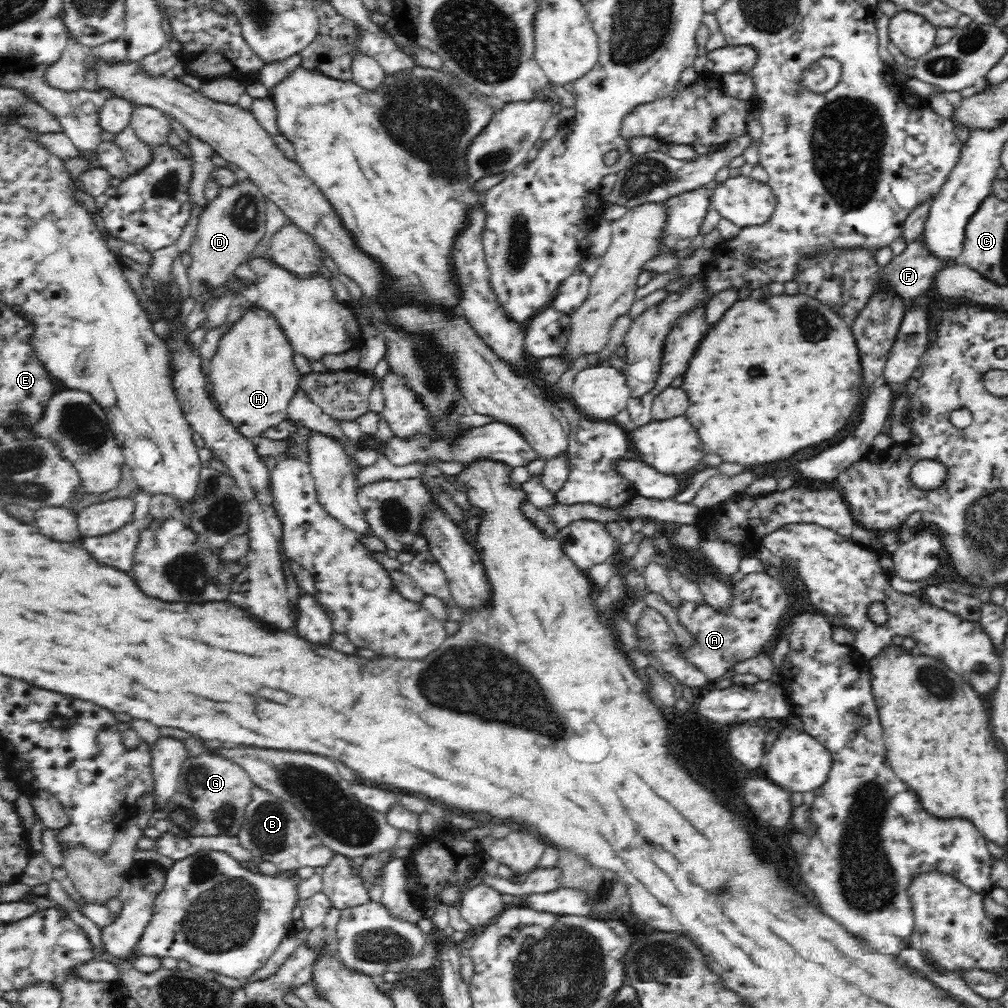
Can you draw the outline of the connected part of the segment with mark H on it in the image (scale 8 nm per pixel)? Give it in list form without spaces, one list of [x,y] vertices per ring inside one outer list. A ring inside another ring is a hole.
[[[257,303],[255,305],[256,307],[246,308],[242,318],[234,322],[230,326],[230,330],[226,330],[226,334],[220,338],[218,352],[210,360],[211,371],[208,374],[208,378],[212,382],[213,398],[219,406],[219,410],[237,427],[238,432],[248,438],[259,436],[268,428],[275,427],[287,419],[287,406],[297,393],[299,382],[303,377],[294,365],[292,356],[295,351],[279,322],[269,310],[257,306]]]

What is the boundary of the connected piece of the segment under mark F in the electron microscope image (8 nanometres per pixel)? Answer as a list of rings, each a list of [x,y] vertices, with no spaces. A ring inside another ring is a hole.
[[[920,236],[908,243],[901,254],[894,255],[886,266],[881,267],[876,272],[874,292],[884,291],[884,293],[892,293],[892,295],[900,297],[904,304],[912,304],[918,297],[930,291],[932,276],[936,276],[936,272],[945,264],[949,263],[934,257],[934,254],[926,249],[926,245],[922,243],[922,236]]]

